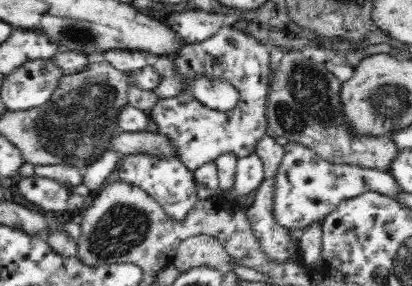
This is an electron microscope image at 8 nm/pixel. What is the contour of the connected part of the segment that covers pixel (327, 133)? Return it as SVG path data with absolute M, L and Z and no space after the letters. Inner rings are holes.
M289 50L285 52L278 68L272 71L271 84L266 100L266 118L268 134L272 137L282 136L287 142L297 142L311 148L324 160L331 163L354 163L362 168L375 168L388 171L390 162L396 158L396 143L390 137L374 134L353 134L351 126L345 118L344 107L341 103L342 82L330 70L326 70L325 63L315 63L310 57L304 56L302 51Z

